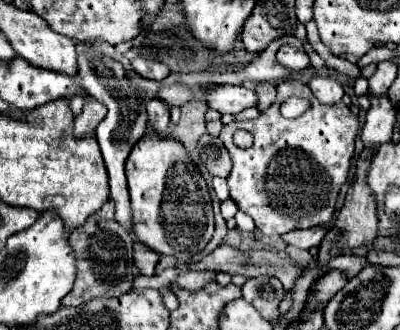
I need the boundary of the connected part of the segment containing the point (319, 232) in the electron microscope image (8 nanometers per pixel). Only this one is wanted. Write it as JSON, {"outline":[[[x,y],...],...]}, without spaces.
{"outline":[[[318,225],[318,227],[310,227],[310,229],[298,229],[298,231],[290,231],[288,235],[284,235],[282,239],[288,245],[300,247],[300,249],[310,249],[314,245],[320,245],[320,241],[326,235],[326,227]]]}

